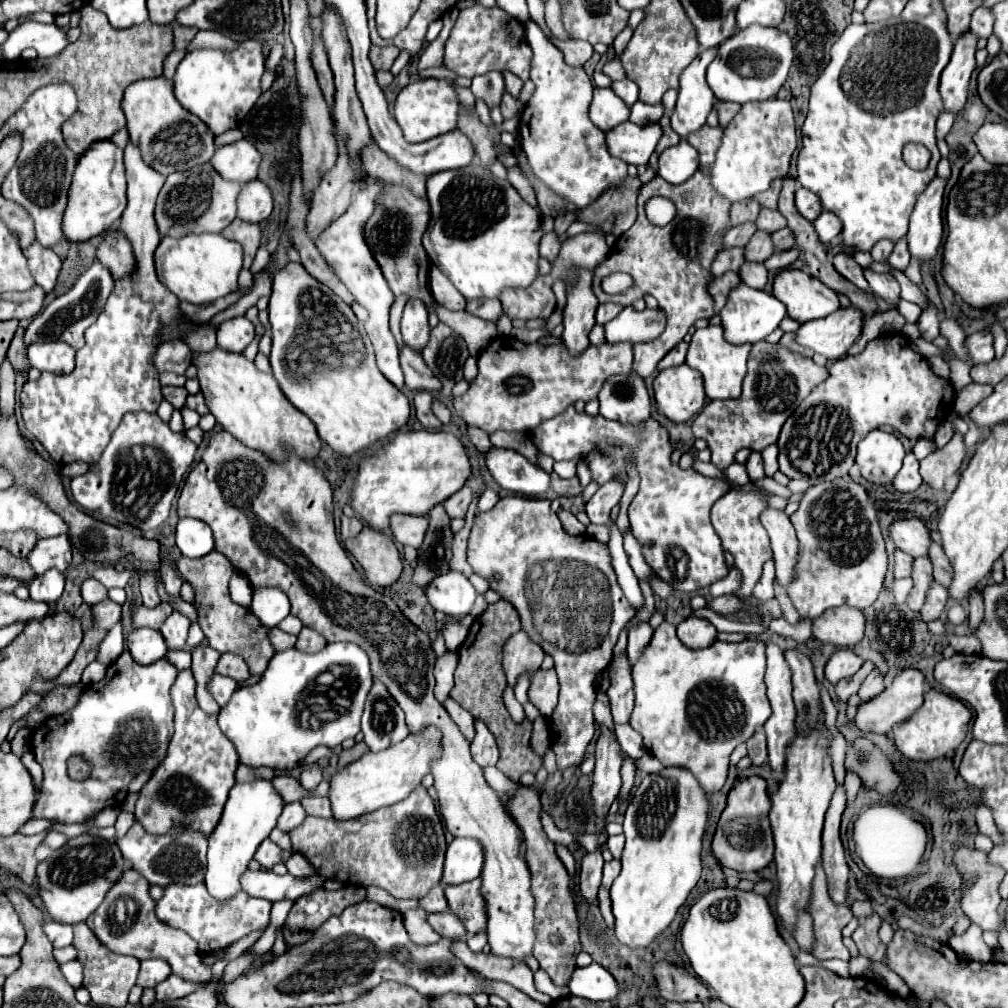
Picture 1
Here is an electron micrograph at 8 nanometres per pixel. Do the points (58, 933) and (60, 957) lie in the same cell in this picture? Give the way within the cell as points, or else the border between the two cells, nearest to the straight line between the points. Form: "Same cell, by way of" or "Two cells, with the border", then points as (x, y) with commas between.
Two cells, with the border (54, 948), (59, 949), (73, 945)

